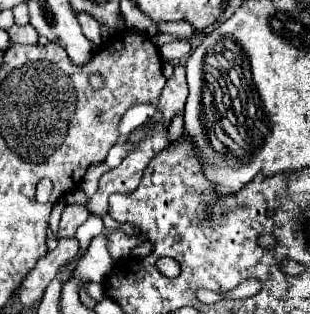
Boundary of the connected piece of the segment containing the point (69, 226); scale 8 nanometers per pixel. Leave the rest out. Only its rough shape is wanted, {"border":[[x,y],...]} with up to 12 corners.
{"border":[[87,201],[67,205],[57,237],[73,237],[91,211]]}

